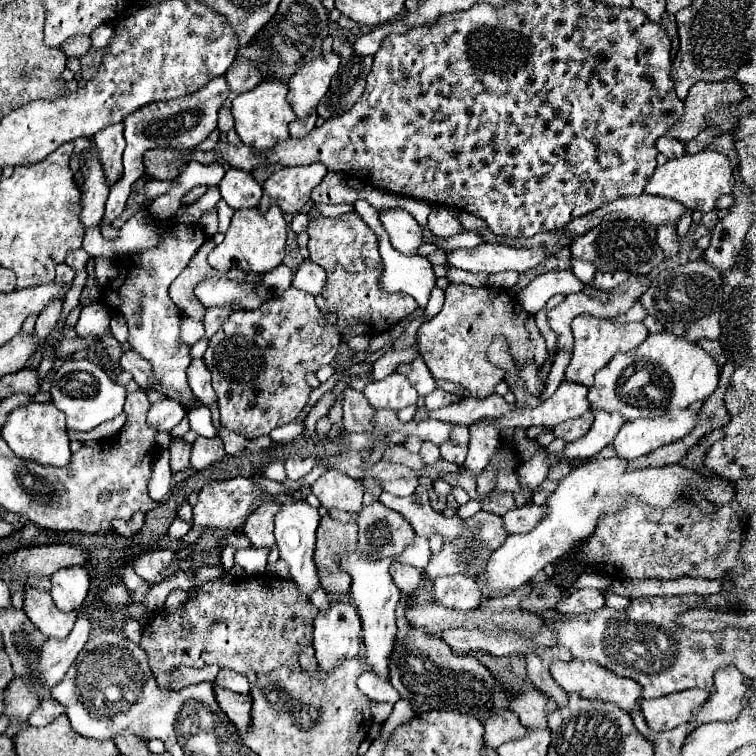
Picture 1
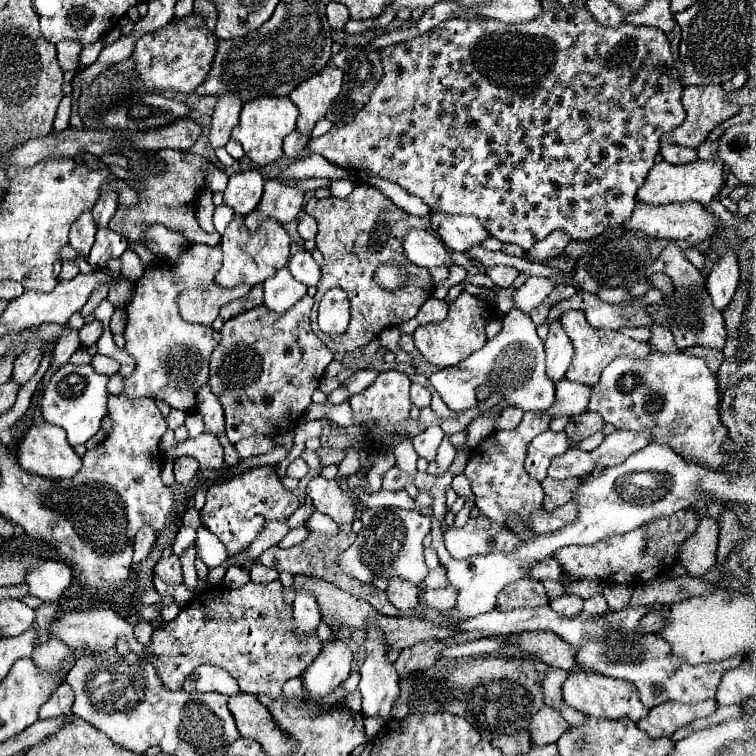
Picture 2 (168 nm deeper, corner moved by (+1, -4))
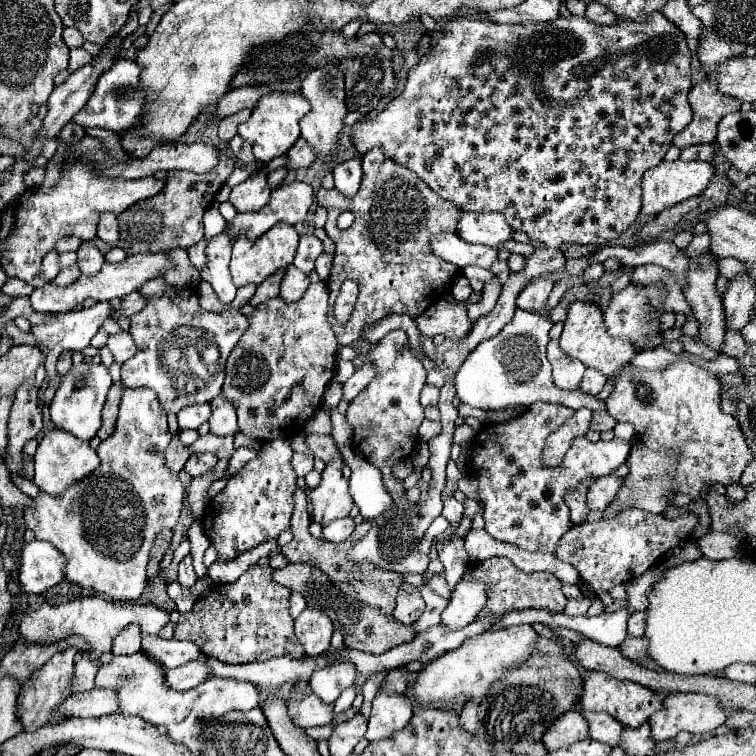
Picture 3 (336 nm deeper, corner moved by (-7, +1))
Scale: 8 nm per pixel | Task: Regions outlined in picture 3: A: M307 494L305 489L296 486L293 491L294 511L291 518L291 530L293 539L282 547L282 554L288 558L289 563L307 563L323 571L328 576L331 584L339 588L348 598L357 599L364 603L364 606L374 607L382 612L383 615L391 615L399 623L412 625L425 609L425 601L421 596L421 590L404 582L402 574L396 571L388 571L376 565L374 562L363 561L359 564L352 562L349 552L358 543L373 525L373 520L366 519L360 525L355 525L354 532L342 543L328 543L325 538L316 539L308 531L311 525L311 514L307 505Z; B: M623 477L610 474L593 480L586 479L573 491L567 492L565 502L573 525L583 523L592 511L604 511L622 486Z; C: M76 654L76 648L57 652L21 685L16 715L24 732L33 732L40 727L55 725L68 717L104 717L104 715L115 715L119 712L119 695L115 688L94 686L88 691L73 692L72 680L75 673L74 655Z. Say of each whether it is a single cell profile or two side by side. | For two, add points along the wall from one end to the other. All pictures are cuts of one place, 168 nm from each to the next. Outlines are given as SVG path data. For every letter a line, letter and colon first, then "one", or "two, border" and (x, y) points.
A: two, border (404, 582), (396, 593), (394, 607), (391, 612), (392, 615)
B: two, border (593, 480), (586, 491), (586, 504), (590, 510)
C: two, border (73, 692), (58, 707), (67, 717)

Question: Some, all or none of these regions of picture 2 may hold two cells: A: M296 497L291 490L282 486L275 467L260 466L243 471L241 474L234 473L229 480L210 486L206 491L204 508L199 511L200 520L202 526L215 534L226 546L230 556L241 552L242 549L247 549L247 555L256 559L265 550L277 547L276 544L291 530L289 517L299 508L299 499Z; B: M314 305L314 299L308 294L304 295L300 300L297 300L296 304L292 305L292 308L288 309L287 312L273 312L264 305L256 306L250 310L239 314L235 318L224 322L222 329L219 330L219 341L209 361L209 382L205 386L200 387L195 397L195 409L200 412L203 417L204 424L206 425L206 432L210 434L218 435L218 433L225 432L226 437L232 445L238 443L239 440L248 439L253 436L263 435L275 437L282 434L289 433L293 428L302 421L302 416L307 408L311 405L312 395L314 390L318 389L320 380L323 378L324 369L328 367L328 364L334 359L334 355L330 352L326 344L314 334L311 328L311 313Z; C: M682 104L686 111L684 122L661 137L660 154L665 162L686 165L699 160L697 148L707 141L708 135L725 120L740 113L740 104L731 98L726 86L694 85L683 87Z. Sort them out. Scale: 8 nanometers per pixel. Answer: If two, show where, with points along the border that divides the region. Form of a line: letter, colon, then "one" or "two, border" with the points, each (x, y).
A: two, border (288, 518), (282, 517), (267, 520), (247, 548)
B: two, border (207, 383), (223, 410), (225, 431)
C: two, border (661, 145), (673, 143), (696, 149)

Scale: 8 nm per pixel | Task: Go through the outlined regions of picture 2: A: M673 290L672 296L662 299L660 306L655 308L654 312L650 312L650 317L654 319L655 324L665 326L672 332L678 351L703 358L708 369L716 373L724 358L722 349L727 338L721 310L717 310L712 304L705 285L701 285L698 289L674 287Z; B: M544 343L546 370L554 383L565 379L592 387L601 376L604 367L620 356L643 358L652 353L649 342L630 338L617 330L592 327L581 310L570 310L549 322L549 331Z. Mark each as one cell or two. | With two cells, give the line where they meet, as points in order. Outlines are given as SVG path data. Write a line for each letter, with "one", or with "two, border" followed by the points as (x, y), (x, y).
A: two, border (684, 350), (692, 345), (706, 345), (721, 350)
B: two, border (560, 319), (564, 332), (574, 350), (564, 375), (565, 378)

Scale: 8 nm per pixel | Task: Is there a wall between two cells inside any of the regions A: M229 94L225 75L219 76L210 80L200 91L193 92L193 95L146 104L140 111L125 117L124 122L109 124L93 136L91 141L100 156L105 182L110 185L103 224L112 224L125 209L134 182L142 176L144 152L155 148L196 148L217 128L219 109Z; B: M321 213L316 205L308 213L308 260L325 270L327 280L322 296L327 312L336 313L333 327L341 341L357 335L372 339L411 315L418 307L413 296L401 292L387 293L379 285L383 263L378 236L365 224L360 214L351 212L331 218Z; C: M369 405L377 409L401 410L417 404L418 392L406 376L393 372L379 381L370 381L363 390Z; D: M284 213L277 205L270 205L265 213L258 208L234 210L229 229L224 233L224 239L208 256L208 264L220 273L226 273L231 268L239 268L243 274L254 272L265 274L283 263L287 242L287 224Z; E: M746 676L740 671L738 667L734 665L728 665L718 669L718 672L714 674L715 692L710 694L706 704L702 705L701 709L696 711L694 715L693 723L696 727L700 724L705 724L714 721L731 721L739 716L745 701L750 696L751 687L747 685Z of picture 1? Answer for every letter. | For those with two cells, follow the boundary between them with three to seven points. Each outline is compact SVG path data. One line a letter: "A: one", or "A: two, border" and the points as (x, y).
A: two, border (123, 123), (125, 141), (125, 147), (121, 156), (123, 173), (115, 183), (110, 185)
B: one
C: one
D: one
E: one

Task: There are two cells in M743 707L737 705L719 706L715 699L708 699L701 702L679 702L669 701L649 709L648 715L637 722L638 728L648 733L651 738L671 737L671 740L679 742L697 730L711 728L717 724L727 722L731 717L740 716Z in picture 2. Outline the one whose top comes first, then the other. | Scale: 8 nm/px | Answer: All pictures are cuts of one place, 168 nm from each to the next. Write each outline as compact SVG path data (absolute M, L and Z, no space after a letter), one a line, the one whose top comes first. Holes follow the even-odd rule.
M715 699L701 702L669 701L649 709L648 715L637 722L638 728L651 738L672 737L675 730L699 718L711 716L719 704Z
M737 705L719 706L719 708L717 708L711 716L699 718L698 720L691 722L691 724L687 724L687 726L683 726L683 728L675 730L672 733L671 740L674 741L674 743L679 742L680 740L683 740L683 738L686 738L686 736L690 735L692 732L711 728L717 724L727 722L727 720L730 720L731 717L740 716L741 711L743 711L743 707Z

